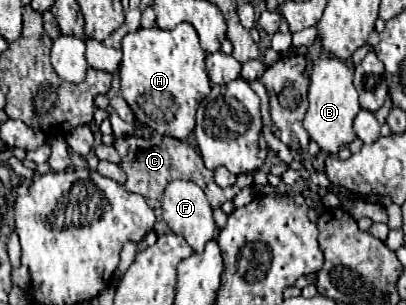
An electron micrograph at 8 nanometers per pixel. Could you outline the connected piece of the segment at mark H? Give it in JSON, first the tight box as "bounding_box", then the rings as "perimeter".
{"bounding_box":[119,22,211,140],"perimeter":[[[181,22],[173,30],[153,28],[139,28],[137,32],[127,34],[121,40],[123,60],[119,66],[121,76],[121,94],[135,112],[139,122],[145,122],[159,134],[169,134],[173,138],[185,140],[195,128],[195,110],[199,102],[211,92],[211,82],[205,72],[205,50],[199,46],[199,36],[189,22]]]}

